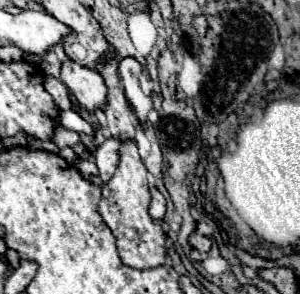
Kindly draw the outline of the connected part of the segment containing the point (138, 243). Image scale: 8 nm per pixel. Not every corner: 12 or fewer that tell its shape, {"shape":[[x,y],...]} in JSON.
{"shape":[[122,141],[98,213],[124,265],[160,267],[166,235],[148,215],[146,167]]}

